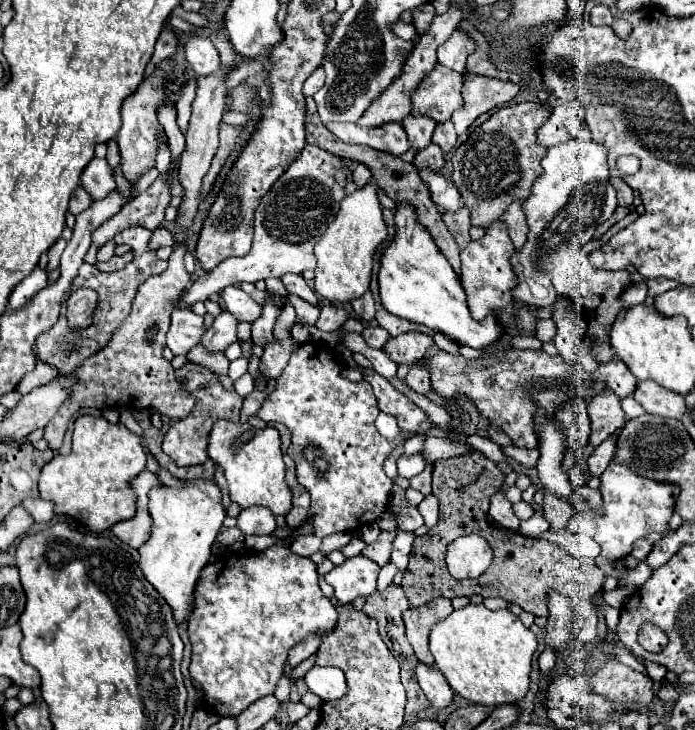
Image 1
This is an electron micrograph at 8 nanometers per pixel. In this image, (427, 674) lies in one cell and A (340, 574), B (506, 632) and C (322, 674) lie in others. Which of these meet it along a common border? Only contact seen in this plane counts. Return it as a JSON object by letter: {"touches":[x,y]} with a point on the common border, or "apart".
{"A":"apart","B":{"touches":[445,678]},"C":"apart"}

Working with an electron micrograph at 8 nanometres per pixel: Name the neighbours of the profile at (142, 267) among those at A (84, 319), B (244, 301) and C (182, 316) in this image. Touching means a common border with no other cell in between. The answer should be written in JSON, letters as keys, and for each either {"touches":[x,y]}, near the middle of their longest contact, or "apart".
{"A":{"touches":[94,310]},"B":"apart","C":"apart"}

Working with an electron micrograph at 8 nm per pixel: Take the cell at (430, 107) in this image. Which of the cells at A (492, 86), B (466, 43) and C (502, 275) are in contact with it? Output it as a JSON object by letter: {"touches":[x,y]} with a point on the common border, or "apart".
{"A":{"touches":[461,96]},"B":{"touches":[450,68]},"C":"apart"}

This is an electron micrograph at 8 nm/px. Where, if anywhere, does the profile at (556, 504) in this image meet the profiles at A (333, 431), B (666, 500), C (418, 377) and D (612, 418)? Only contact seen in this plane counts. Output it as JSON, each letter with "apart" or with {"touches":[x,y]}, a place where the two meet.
{"A":"apart","B":{"touches":[567,522]},"C":"apart","D":"apart"}

